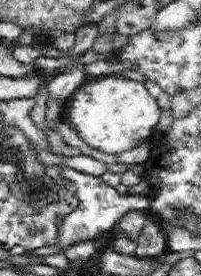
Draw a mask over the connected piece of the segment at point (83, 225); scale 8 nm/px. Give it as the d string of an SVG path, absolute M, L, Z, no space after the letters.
M64 167L63 178L73 182L76 188L76 196L79 198L79 205L59 220L56 227L55 237L51 244L56 250L64 250L68 246L84 242L98 234L99 227L114 228L117 220L130 209L145 210L147 204L146 195L128 196L120 194L114 187L108 185L100 176L86 174L84 172Z

